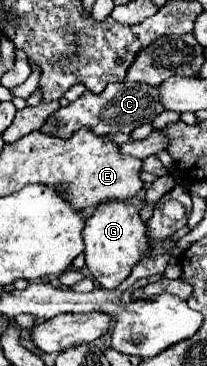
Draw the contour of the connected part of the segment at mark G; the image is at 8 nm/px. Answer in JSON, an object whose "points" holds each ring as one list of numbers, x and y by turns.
{"points":[[107,201,107,203,101,203,93,211,93,215,87,217,85,227,83,227,83,237,85,237,85,251,83,253,85,253,85,263,87,263,89,273,99,281,101,287,115,289,123,279,129,277,133,265,149,251,145,231,147,231,147,225,141,221,139,211,129,201]]}

